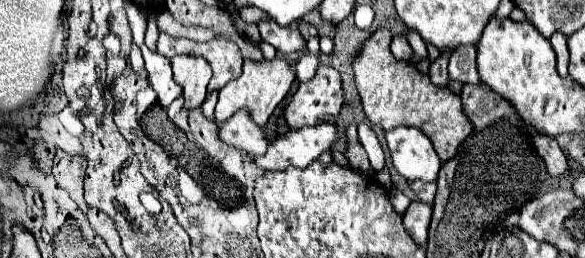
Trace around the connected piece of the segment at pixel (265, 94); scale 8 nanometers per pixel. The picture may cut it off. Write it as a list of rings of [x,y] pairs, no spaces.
[[[281,58],[263,60],[263,62],[245,60],[243,74],[219,90],[219,102],[215,108],[215,122],[223,124],[237,110],[249,110],[251,120],[263,128],[267,124],[269,116],[273,114],[273,110],[277,108],[277,104],[287,96],[293,80],[295,80],[295,70],[287,60],[281,60]]]

